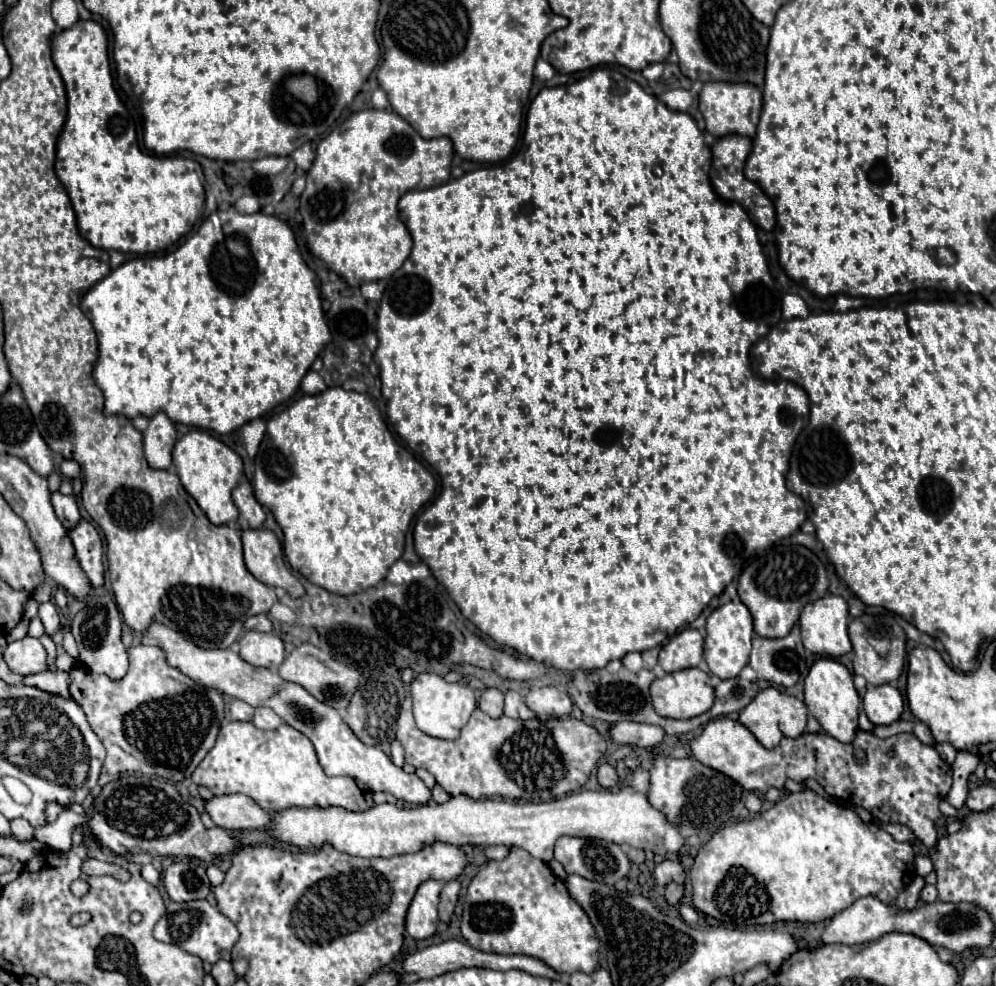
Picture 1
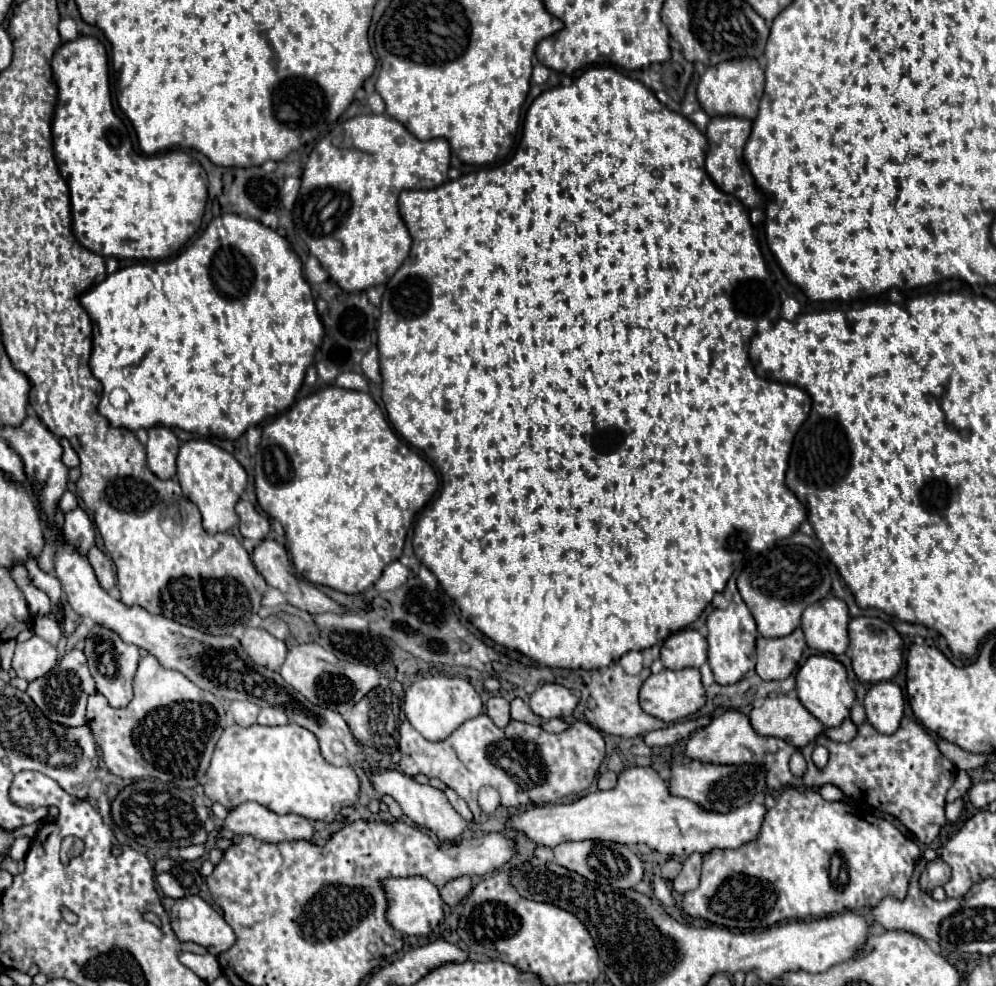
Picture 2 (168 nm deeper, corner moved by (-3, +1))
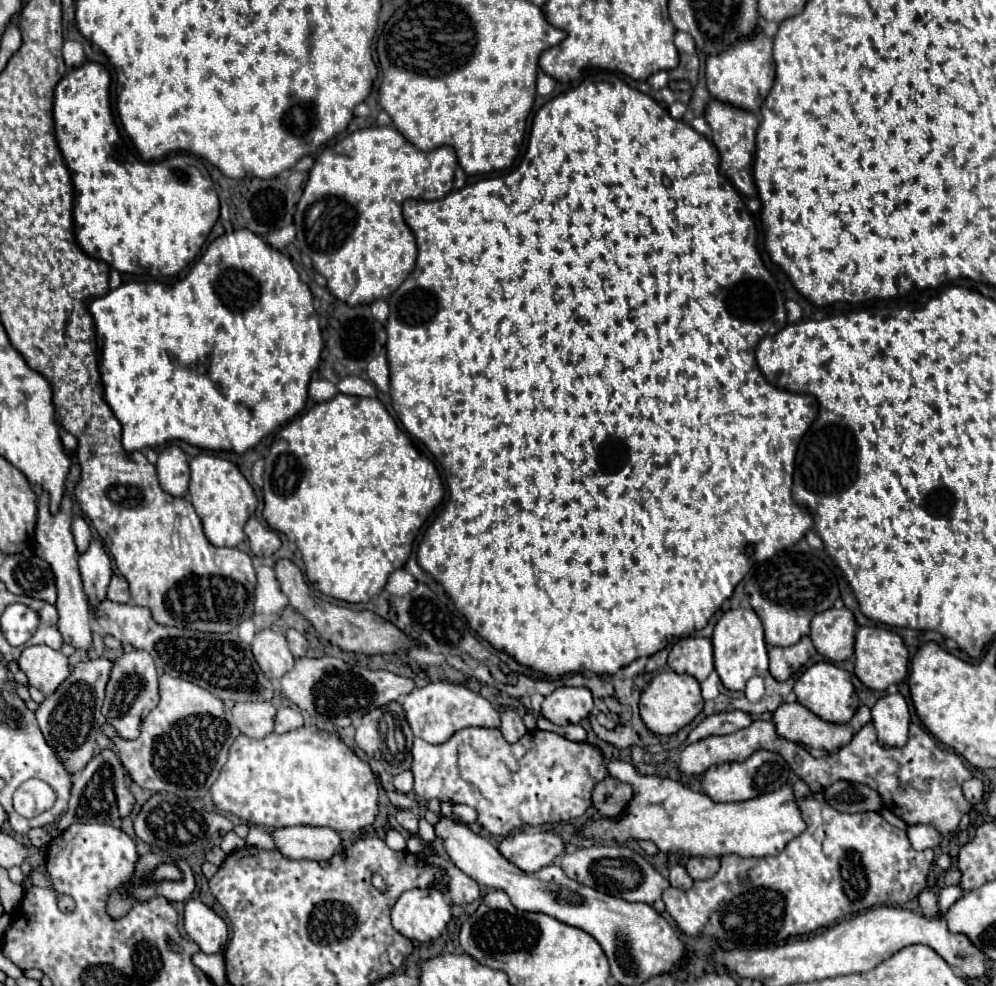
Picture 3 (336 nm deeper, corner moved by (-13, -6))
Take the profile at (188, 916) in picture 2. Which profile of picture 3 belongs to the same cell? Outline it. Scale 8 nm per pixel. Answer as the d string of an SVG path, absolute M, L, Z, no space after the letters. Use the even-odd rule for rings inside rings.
M199 899L185 903L185 931L203 953L221 953L229 939L225 921Z

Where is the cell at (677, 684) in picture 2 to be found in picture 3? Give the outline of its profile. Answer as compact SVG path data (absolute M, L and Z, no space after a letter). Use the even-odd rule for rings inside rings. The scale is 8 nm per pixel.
M661 671L653 677L649 687L641 693L639 709L643 723L655 733L655 735L673 735L685 725L689 725L701 711L705 701L701 699L701 687L699 681L691 675L679 675L675 671Z

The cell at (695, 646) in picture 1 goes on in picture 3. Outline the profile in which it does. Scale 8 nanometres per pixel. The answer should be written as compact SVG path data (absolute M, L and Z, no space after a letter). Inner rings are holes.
M705 637L679 639L669 651L667 665L675 673L687 673L697 681L705 681L713 667L713 643Z

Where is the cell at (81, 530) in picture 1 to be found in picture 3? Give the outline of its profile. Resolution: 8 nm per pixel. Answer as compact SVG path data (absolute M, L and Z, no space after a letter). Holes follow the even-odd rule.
M113 575L109 589L107 589L107 599L115 603L129 603L129 583L121 575Z

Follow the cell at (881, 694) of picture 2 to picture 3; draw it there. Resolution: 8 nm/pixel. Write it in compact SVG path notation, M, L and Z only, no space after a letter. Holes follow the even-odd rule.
M897 691L893 695L881 697L871 709L873 725L879 735L881 745L903 747L909 733L909 707L905 697Z

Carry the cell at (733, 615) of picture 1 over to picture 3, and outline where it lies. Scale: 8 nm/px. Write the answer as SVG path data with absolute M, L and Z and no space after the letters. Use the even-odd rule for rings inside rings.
M729 609L717 621L713 631L713 649L717 659L717 673L721 683L729 691L743 691L747 681L755 675L765 677L769 673L769 659L767 659L767 645L763 639L763 623L753 609Z

